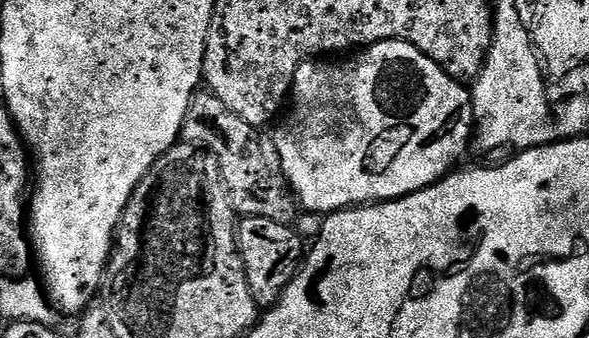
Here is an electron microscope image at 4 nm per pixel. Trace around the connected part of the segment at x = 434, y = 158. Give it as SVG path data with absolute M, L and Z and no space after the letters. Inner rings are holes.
M385 39L382 43L371 43L369 47L359 50L358 55L354 59L354 64L350 63L330 63L334 61L304 61L296 69L294 74L294 85L292 88L292 107L294 103L294 115L290 115L282 123L282 128L274 135L274 147L272 143L272 151L276 156L277 162L282 168L282 173L286 177L287 184L291 191L294 192L295 199L298 200L301 210L306 213L333 213L335 211L345 211L347 207L356 207L359 205L369 205L372 203L384 203L391 199L402 199L405 195L411 195L417 191L422 191L425 187L431 187L433 183L437 183L438 180L450 174L452 168L455 166L454 163L462 154L465 153L466 147L468 151L468 144L472 139L472 132L474 130L474 100L471 92L467 90L463 84L459 83L457 79L454 79L448 73L444 73L444 69L440 69L436 65L436 61L432 61L426 56L423 51L416 49L411 43L405 43L403 39Z

